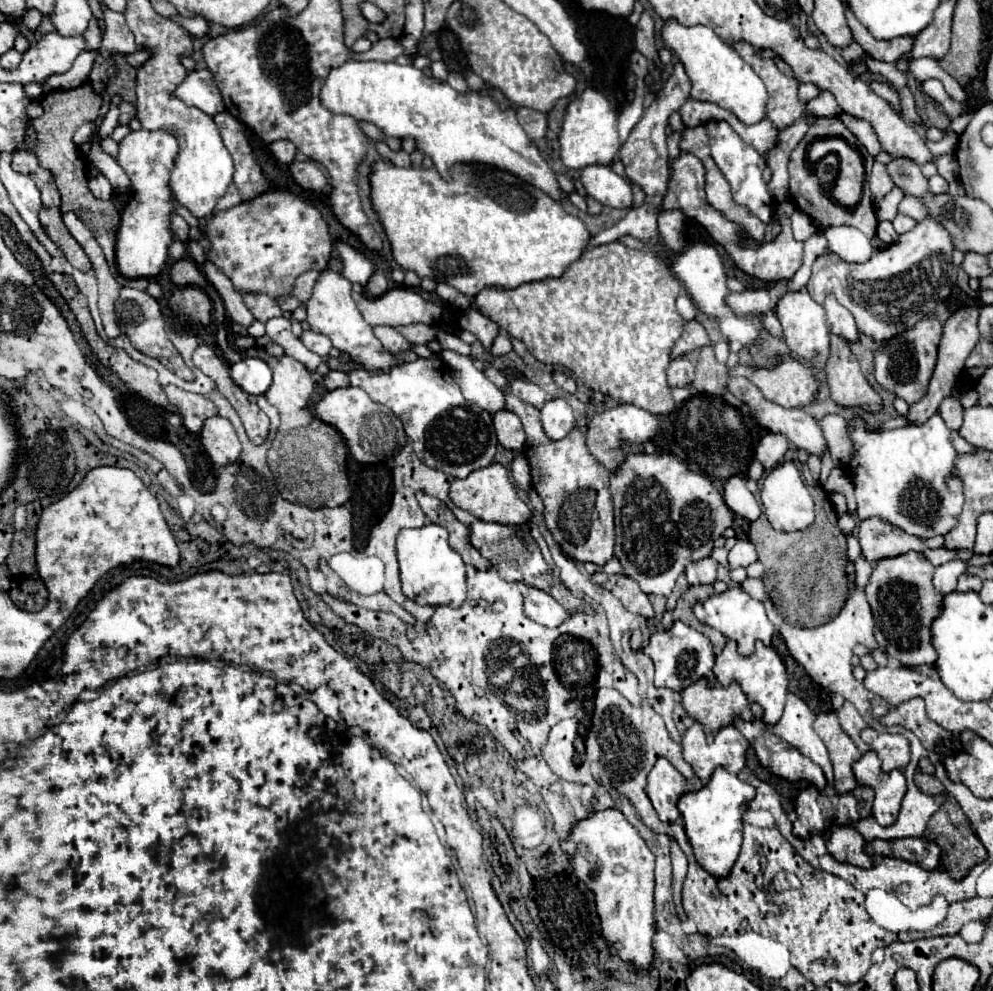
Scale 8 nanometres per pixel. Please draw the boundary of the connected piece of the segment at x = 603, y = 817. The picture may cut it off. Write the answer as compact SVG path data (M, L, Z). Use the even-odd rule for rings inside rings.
M619 808L589 810L589 814L577 820L567 836L575 842L571 856L573 872L579 880L601 896L597 914L601 918L603 936L607 938L611 952L623 960L635 962L637 968L647 970L653 960L653 926L655 926L655 904L653 904L653 868L655 856L639 836L637 828L629 824Z

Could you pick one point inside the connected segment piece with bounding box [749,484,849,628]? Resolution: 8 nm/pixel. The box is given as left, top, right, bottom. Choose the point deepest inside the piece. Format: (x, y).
(805, 576)

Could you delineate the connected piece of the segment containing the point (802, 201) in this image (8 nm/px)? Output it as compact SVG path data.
M835 116L835 118L817 118L811 126L809 126L809 132L803 136L803 140L793 148L791 156L789 156L789 176L791 176L791 182L789 182L789 192L791 192L791 198L793 202L797 204L797 208L801 208L803 212L807 212L811 216L811 220L815 222L817 228L825 228L825 226L841 226L841 224L851 224L855 228L859 228L867 238L873 238L875 236L875 230L877 230L877 218L875 218L875 208L873 208L873 202L869 200L869 186L865 184L863 188L863 196L861 200L855 204L855 208L847 208L839 202L835 202L829 194L829 186L835 182L837 178L837 166L835 166L835 160L833 158L821 158L819 162L815 164L809 164L809 158L807 158L807 148L811 146L811 140L819 140L819 136L843 136L845 140L857 140L851 132L847 132L847 128L843 126L843 122Z

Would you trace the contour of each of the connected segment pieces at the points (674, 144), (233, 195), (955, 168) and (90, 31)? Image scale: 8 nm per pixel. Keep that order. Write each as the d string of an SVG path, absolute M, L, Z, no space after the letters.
M675 130L667 136L667 146L669 146L669 160L675 160L679 156L679 138L681 138L681 130Z
M231 184L229 188L227 188L227 192L225 192L225 196L217 202L217 206L215 206L215 212L219 212L219 210L229 210L229 208L233 208L233 206L237 206L241 202L241 196L239 196L239 190L235 188L235 184Z
M945 154L937 158L937 170L947 182L955 182L959 178L959 164L955 164L953 154Z
M95 18L91 20L91 28L87 28L87 32L83 34L83 38L87 40L87 44L85 44L87 52L95 52L95 50L101 48L101 30L99 30Z

